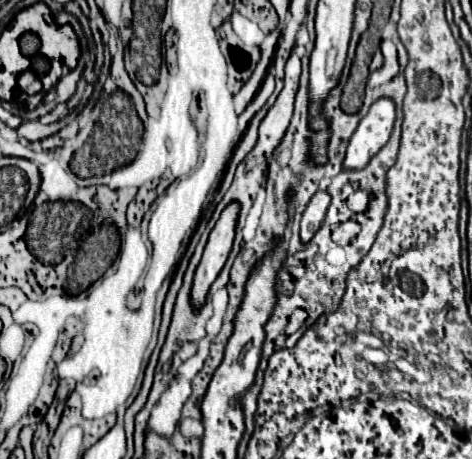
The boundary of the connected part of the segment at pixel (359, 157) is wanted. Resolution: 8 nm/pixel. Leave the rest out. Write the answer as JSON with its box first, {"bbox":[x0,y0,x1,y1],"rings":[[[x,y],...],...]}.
{"bbox":[345,96,395,168],"rings":[[[389,96],[377,98],[353,132],[345,156],[345,168],[361,168],[391,136],[395,122],[395,102]]]}

